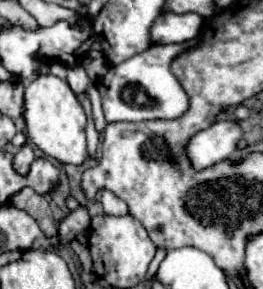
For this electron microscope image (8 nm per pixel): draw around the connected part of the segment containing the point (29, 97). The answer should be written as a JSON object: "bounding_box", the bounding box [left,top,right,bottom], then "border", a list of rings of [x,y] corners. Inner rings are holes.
{"bounding_box":[24,75,88,165],"border":[[[40,75],[36,81],[26,85],[24,93],[24,121],[28,127],[28,137],[32,143],[44,151],[46,155],[54,157],[62,165],[82,165],[88,157],[86,151],[86,113],[76,97],[76,93],[68,87],[64,79],[58,79],[54,75]]]}

